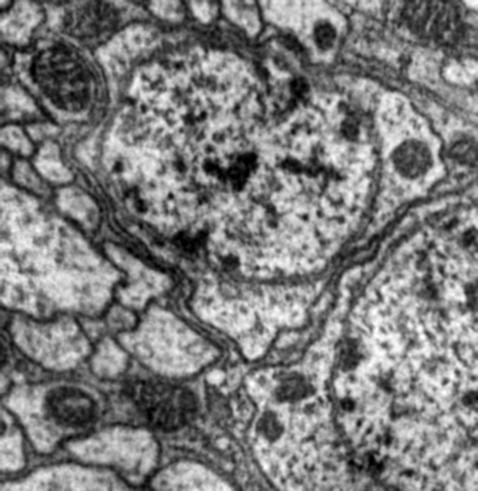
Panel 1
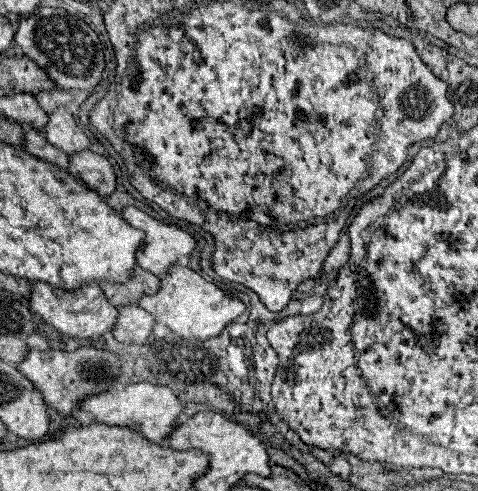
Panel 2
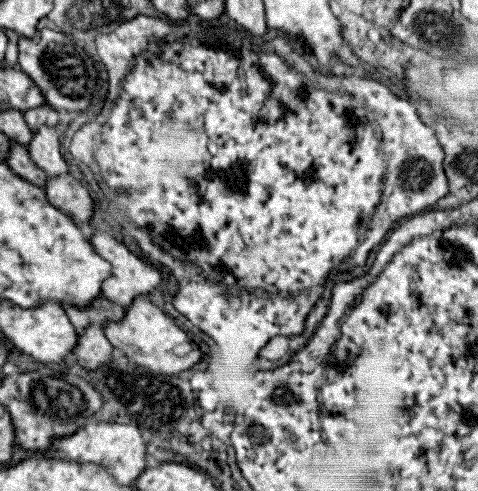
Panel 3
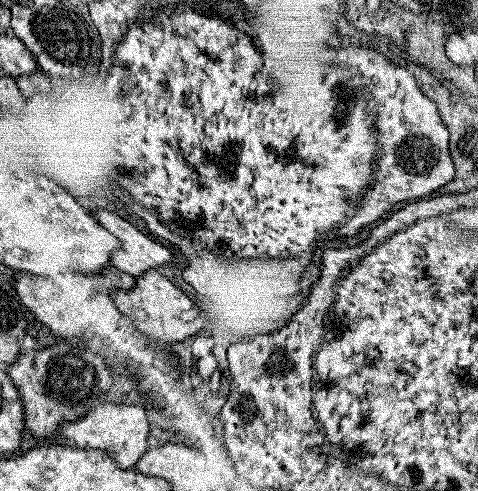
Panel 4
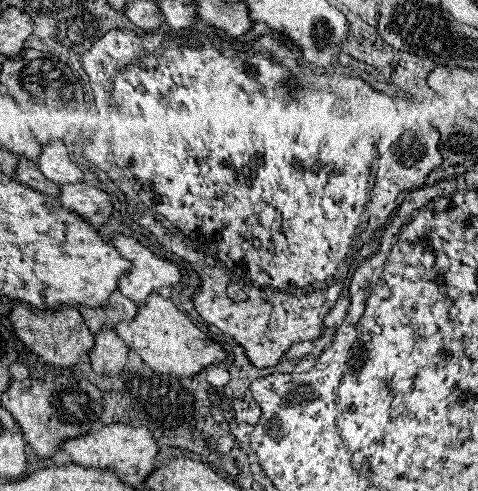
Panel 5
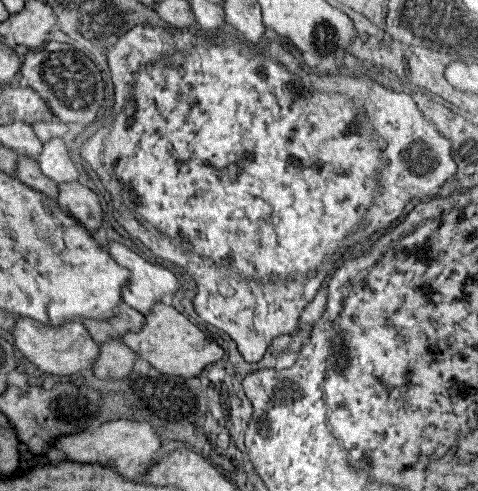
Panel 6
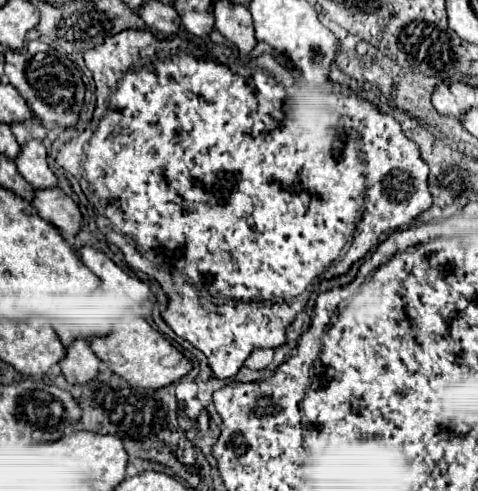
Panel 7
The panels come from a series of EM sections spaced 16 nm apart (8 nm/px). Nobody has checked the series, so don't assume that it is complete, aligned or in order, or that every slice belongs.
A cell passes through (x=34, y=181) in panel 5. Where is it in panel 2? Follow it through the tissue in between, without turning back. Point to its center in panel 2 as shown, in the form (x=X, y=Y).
(x=36, y=145)

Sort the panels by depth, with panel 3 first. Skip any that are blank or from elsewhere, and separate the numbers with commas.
3, 4, 7, 1, 5, 6, 2

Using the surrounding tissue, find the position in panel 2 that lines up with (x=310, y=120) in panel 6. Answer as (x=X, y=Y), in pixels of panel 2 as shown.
(x=314, y=72)

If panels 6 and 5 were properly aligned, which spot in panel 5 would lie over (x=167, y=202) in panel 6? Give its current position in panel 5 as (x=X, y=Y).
(x=190, y=201)

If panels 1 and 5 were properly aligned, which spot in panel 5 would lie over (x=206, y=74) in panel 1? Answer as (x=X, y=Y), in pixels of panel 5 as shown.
(x=185, y=75)

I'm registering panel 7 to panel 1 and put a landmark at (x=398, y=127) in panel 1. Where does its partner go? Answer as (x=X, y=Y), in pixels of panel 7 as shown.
(x=385, y=153)

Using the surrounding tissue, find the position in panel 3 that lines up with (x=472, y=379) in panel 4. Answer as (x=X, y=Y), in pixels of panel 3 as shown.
(x=474, y=416)

